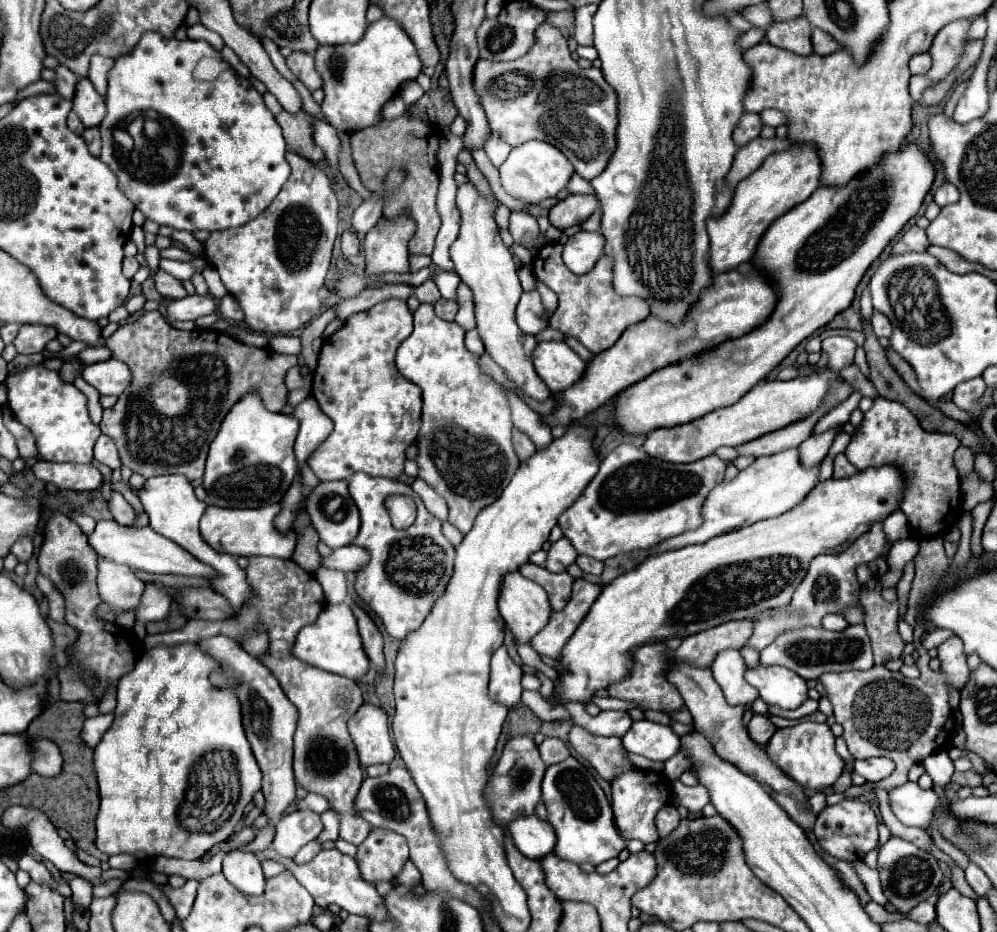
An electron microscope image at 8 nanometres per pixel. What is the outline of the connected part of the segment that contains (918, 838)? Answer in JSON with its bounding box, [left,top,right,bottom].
[876,787,932,849]

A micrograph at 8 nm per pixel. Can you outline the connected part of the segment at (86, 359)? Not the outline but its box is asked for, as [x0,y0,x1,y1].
[78,343,112,365]

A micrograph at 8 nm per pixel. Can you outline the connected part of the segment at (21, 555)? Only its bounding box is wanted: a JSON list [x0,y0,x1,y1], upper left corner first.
[12,537,34,563]

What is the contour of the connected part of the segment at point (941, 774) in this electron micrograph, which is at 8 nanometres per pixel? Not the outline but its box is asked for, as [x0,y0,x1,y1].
[923,751,955,806]

